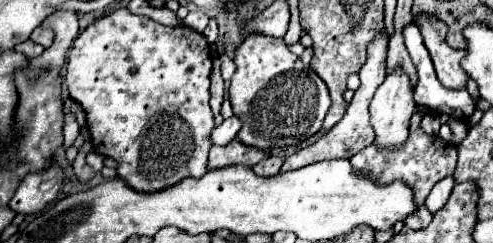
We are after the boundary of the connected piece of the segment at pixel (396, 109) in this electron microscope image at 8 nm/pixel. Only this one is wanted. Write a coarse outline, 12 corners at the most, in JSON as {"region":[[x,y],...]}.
{"region":[[395,70],[369,112],[373,146],[401,148],[415,112],[413,86]]}

